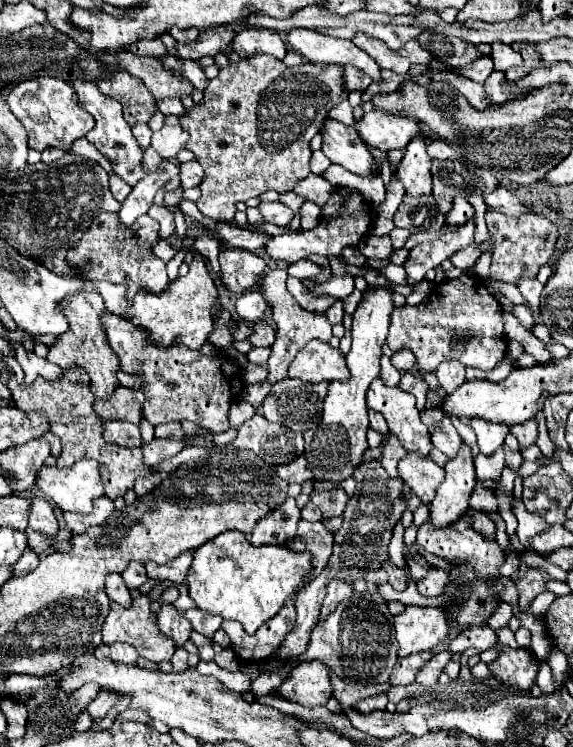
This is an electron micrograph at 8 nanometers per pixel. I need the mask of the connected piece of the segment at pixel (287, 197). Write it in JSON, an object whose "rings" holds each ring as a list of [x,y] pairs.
{"rings":[[[282,192],[282,194],[280,194],[280,202],[282,202],[284,206],[288,206],[290,210],[298,212],[304,200],[302,200],[302,198],[298,198],[294,192]]]}

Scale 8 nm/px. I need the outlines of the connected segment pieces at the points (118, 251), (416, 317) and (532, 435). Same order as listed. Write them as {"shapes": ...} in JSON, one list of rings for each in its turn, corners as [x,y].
{"shapes":[[[[100,214],[92,220],[92,226],[82,234],[82,238],[68,250],[66,262],[82,272],[86,280],[104,278],[114,284],[128,284],[132,288],[146,286],[152,292],[160,292],[169,284],[166,262],[152,256],[154,244],[160,240],[160,226],[154,218],[144,214],[136,224],[124,226],[116,214]]],[[[462,274],[458,280],[444,280],[434,284],[422,306],[404,304],[394,308],[386,344],[392,352],[404,348],[414,352],[418,372],[412,374],[418,378],[424,378],[426,372],[434,372],[436,366],[444,360],[458,360],[464,366],[490,372],[506,356],[502,310],[480,280]]],[[[528,420],[528,422],[522,422],[520,426],[510,426],[510,432],[518,438],[520,446],[518,446],[518,452],[524,452],[526,448],[530,448],[532,444],[536,444],[538,440],[538,424],[536,420]]]]}

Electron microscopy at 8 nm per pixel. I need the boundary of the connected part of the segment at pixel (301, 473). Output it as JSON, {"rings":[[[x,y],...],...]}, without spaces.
{"rings":[[[304,456],[296,458],[294,464],[280,466],[280,468],[276,468],[276,470],[278,470],[280,478],[282,478],[282,480],[288,480],[288,482],[298,482],[298,484],[302,484],[302,482],[306,482],[306,480],[312,480],[312,482],[314,482],[312,472],[308,472],[308,460],[306,460]]]}

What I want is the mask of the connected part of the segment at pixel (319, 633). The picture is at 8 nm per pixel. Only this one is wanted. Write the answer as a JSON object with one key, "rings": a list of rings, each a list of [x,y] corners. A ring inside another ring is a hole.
{"rings":[[[354,592],[344,598],[338,608],[326,618],[322,626],[316,626],[310,634],[310,646],[300,656],[302,662],[320,660],[336,676],[350,684],[382,684],[388,682],[396,658],[396,634],[392,634],[392,614],[386,600],[378,592]]]}

